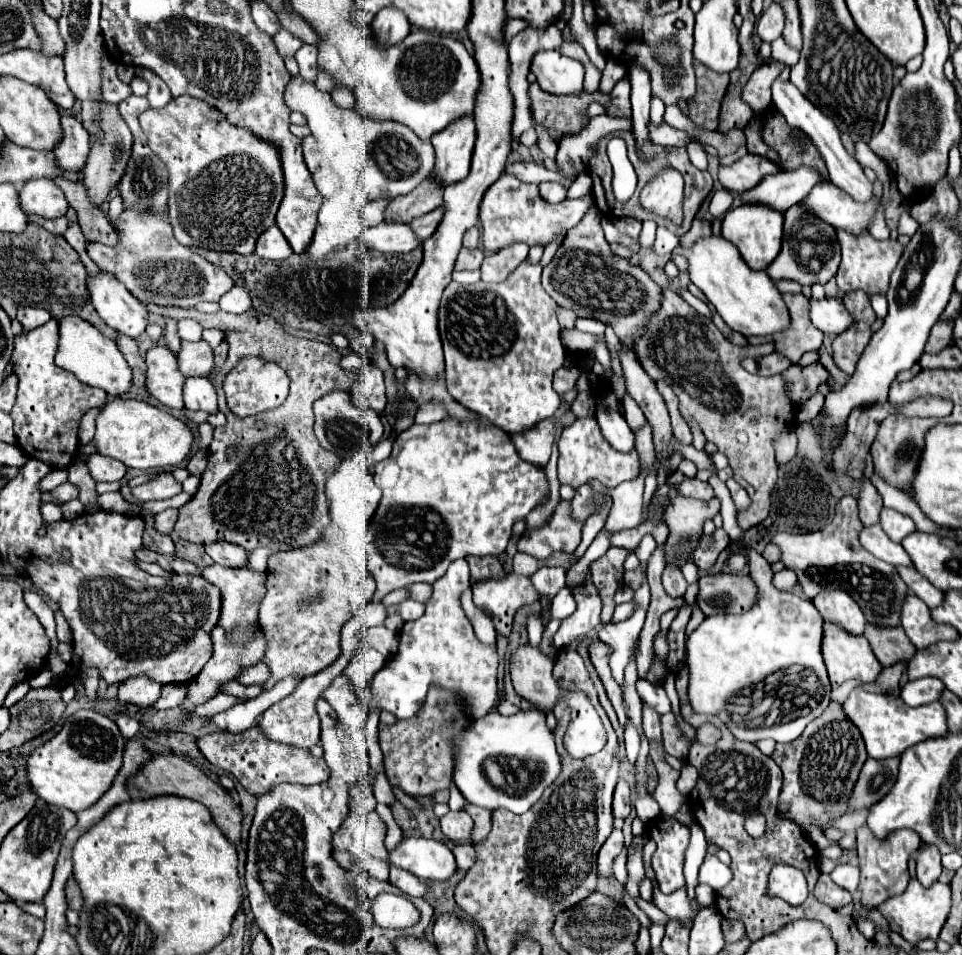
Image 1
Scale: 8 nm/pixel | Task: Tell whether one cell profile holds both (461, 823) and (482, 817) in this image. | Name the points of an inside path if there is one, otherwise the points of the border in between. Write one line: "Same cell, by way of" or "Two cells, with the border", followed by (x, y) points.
Two cells, with the border (464, 810), (473, 818), (474, 821), (474, 829), (471, 833), (470, 842)

